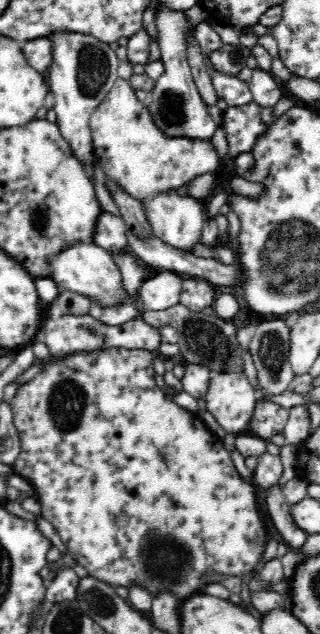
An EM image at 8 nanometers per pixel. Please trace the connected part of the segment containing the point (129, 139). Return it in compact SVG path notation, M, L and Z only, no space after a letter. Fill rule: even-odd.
M119 78L116 83L112 86L112 89L108 91L106 97L104 97L104 101L100 103L98 107L92 112L89 119L90 129L92 130L92 139L94 146L94 155L96 157L96 161L102 165L105 173L112 180L116 181L116 184L120 186L120 190L124 190L124 193L130 194L136 200L143 202L146 198L151 198L151 195L162 194L164 192L170 190L176 190L178 187L182 187L182 185L187 184L192 181L195 177L199 175L211 172L214 173L218 168L220 163L220 156L218 156L218 150L214 148L214 144L212 144L212 139L194 139L189 137L176 137L166 135L158 126L156 122L152 120L152 114L150 114L150 110L148 110L148 105L146 102L140 102L136 95L134 94L134 88L130 86L129 81L126 79Z

